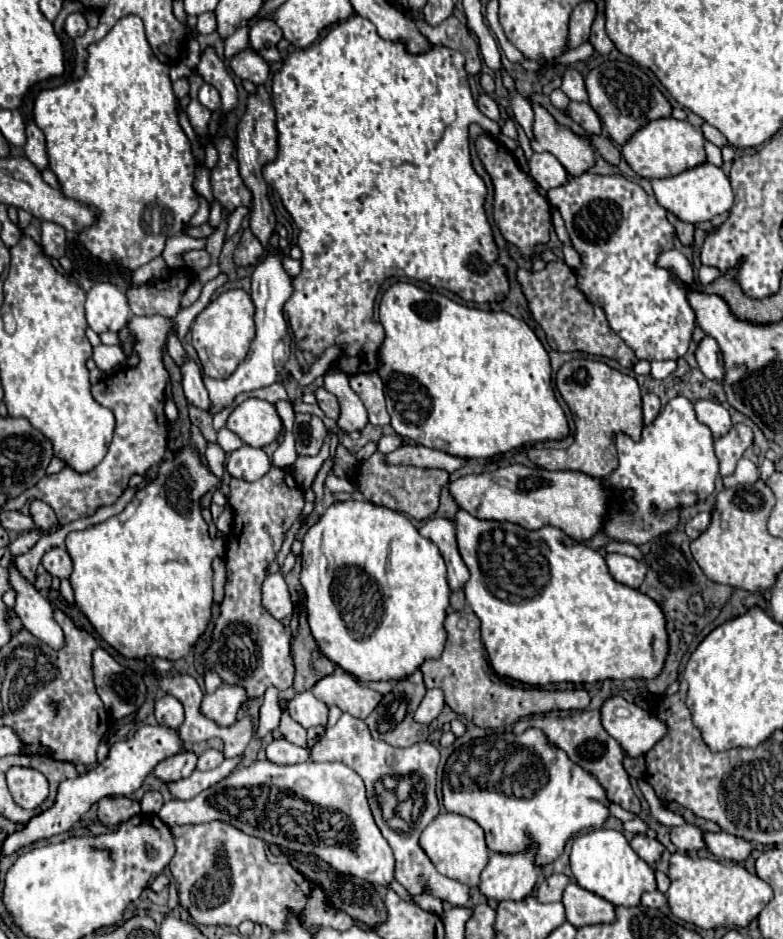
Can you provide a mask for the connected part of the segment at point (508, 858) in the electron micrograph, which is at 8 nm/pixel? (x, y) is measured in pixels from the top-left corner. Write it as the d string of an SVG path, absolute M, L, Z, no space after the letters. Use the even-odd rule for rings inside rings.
M538 844L522 852L490 852L490 862L480 876L480 892L490 900L522 900L534 894L540 866L536 864Z

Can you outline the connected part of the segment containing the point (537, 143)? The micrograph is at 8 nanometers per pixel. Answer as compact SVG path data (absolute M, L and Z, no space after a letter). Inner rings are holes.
M534 106L534 152L550 152L568 170L570 176L580 176L594 164L594 150L588 140L560 126L542 106Z

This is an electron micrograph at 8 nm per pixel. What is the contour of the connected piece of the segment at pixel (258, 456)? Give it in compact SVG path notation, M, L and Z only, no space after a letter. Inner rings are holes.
M242 446L240 450L228 454L226 470L232 478L254 482L260 480L270 470L270 458L260 448Z

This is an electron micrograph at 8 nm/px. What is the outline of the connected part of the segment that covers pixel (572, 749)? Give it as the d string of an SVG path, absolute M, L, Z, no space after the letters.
M584 710L584 712L574 712L570 716L564 716L564 718L558 718L558 716L552 716L552 718L546 718L546 716L530 716L530 718L524 718L520 720L516 726L514 726L514 734L522 734L526 728L540 728L548 742L562 748L572 762L576 762L578 766L582 766L584 770L588 770L590 774L594 774L598 778L598 782L604 786L606 794L608 794L608 800L610 802L616 802L620 804L624 810L632 812L632 814L640 814L640 800L636 798L632 786L630 786L630 780L628 780L628 774L622 766L622 760L624 760L624 752L622 748L618 748L618 742L602 728L602 718L600 718L600 710Z

